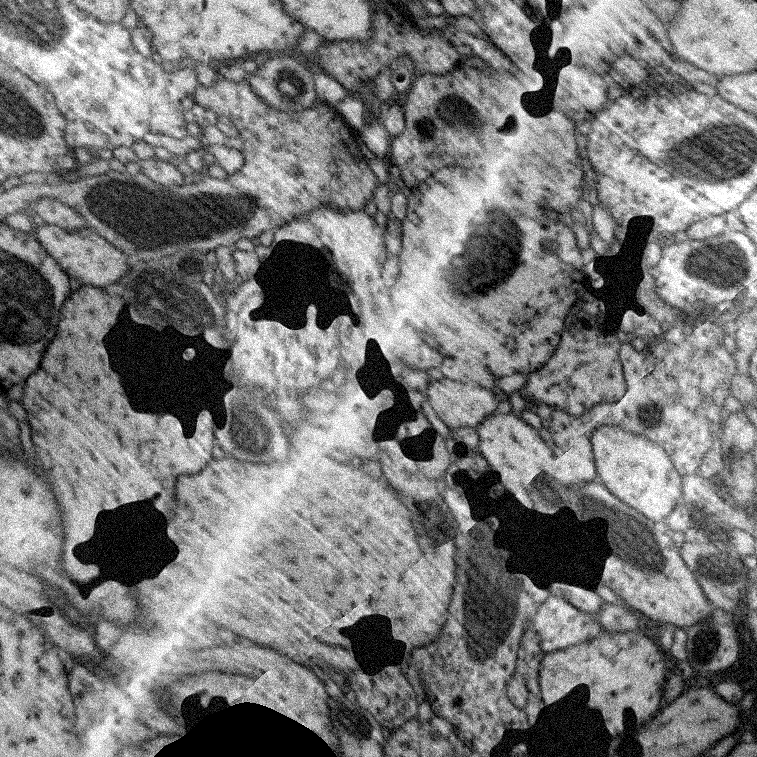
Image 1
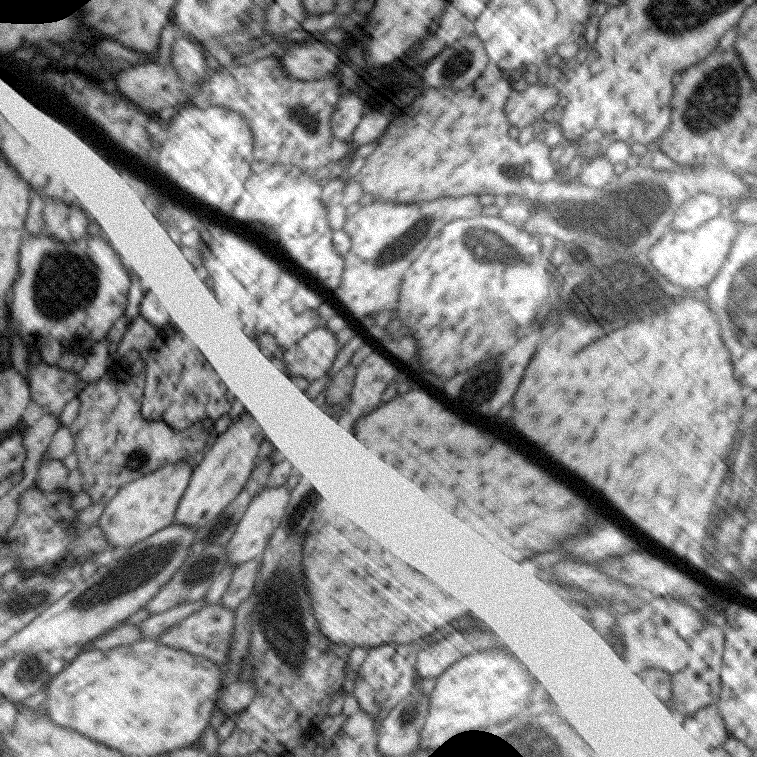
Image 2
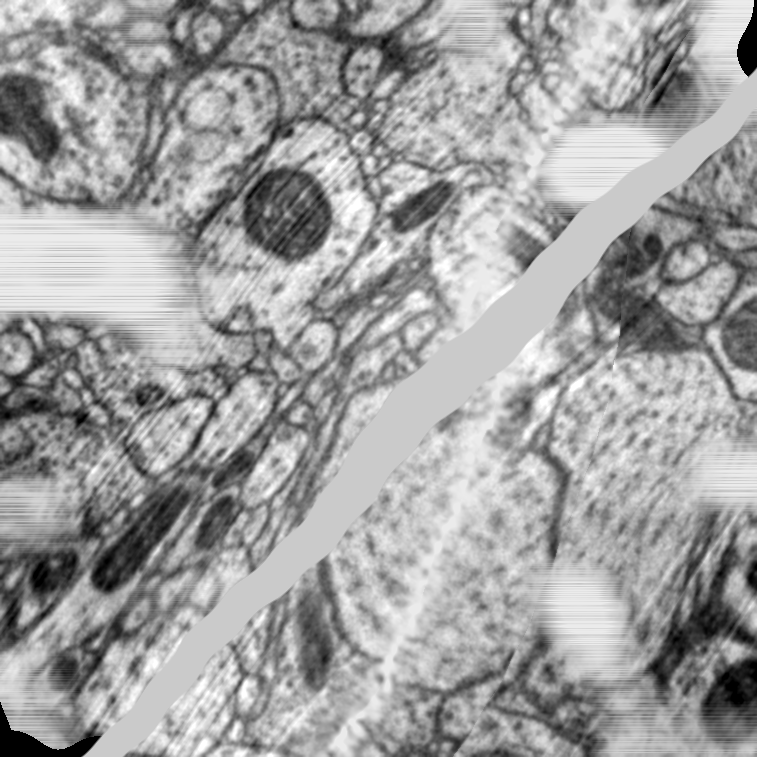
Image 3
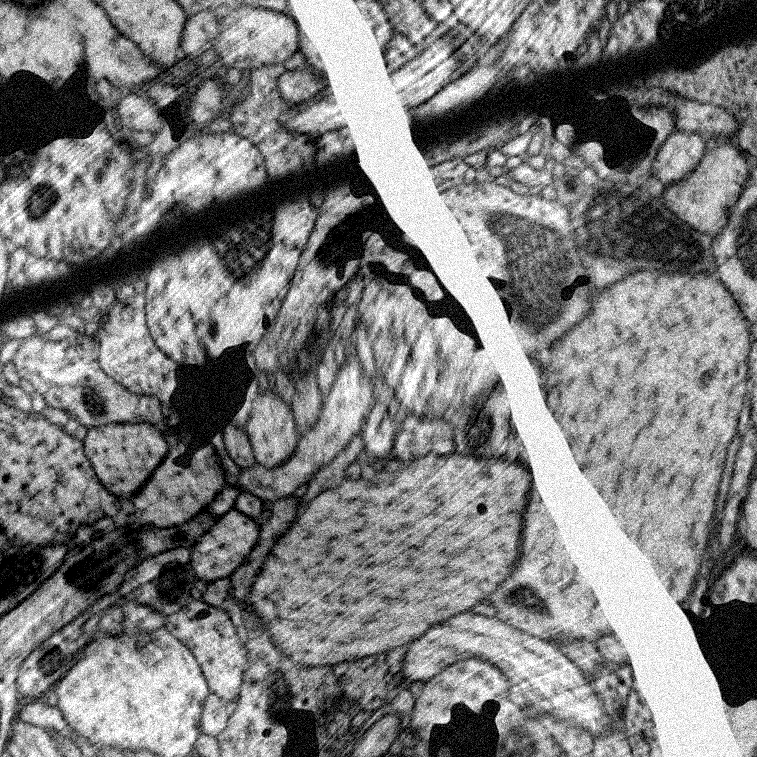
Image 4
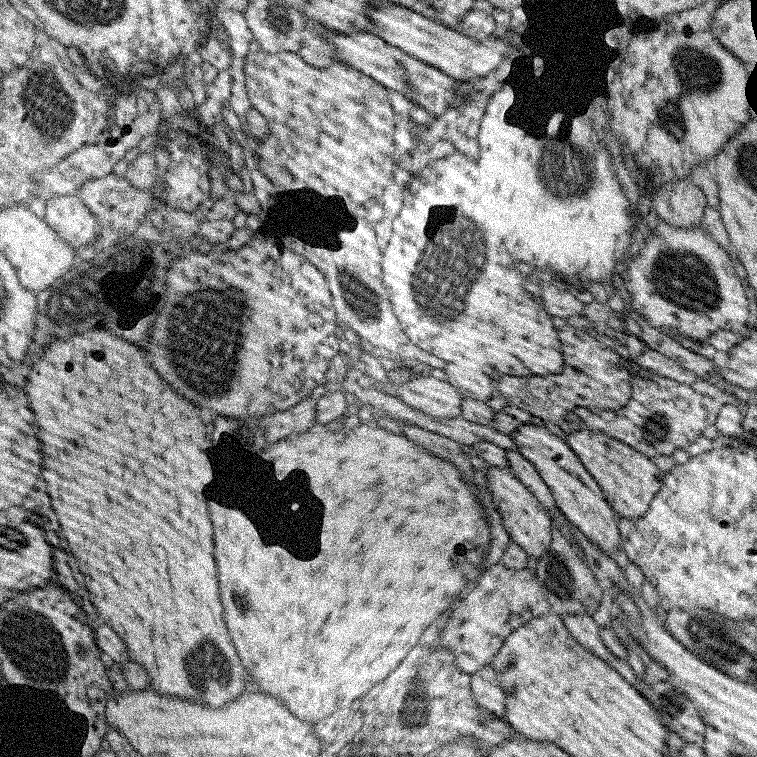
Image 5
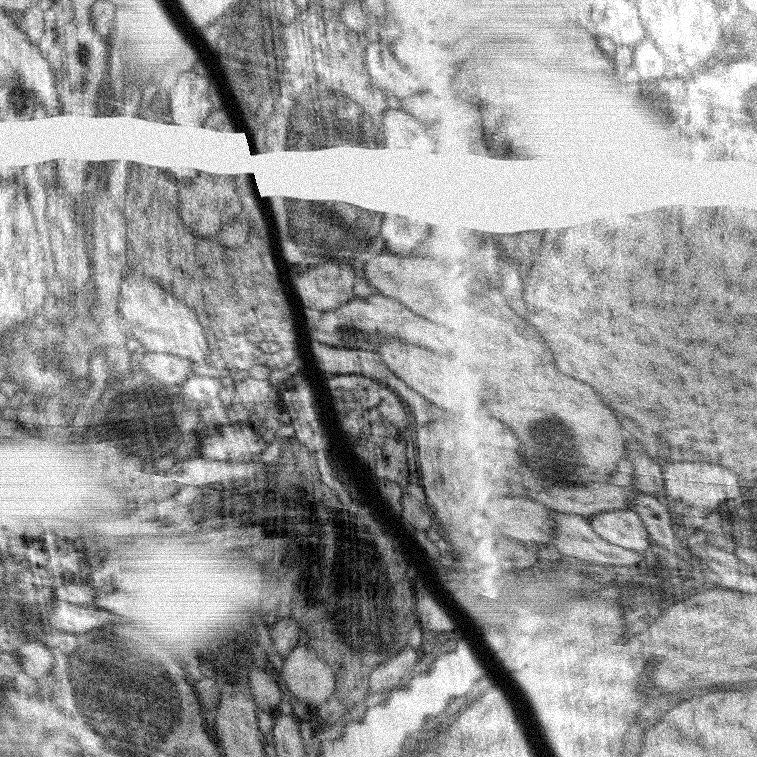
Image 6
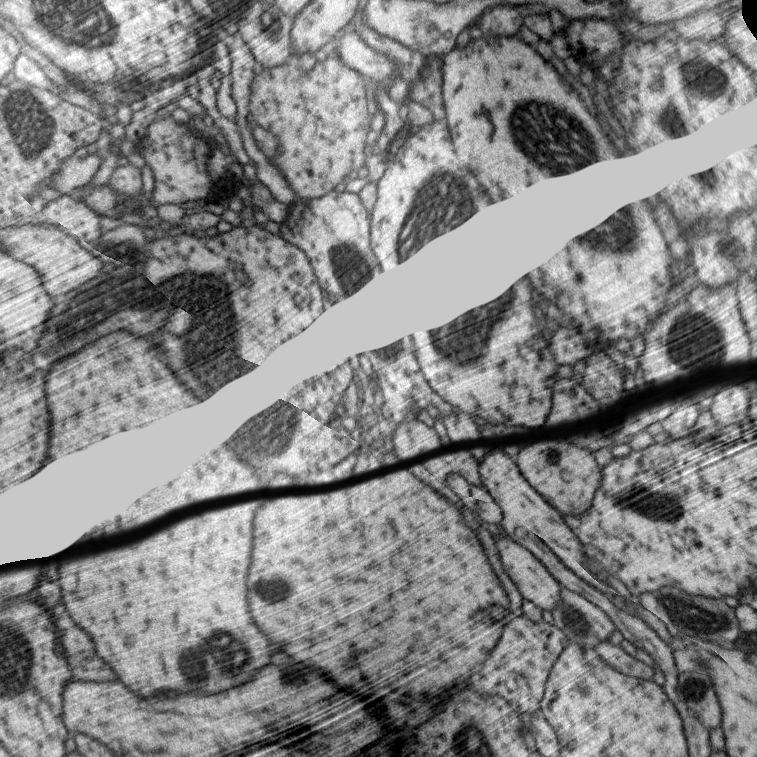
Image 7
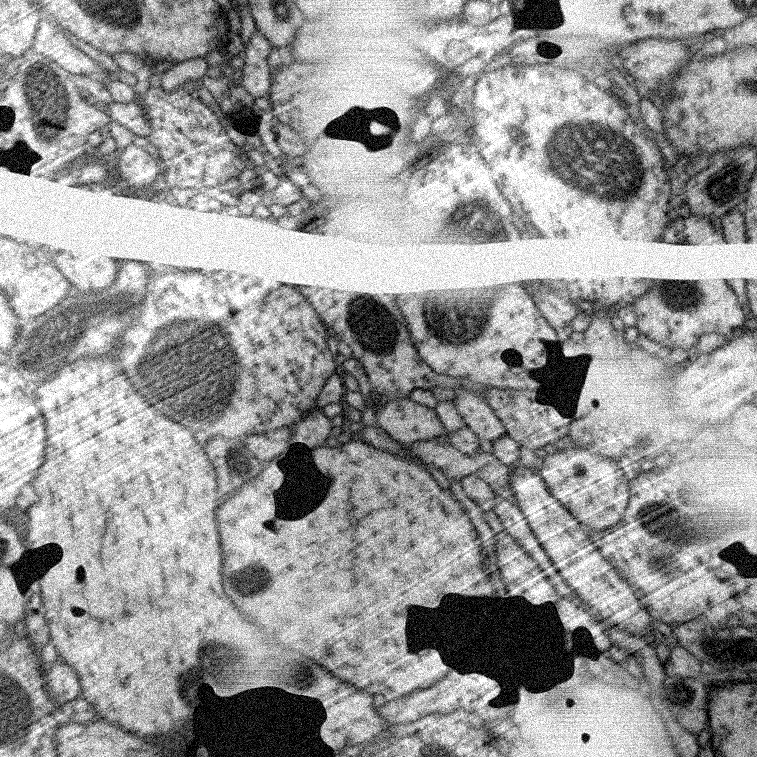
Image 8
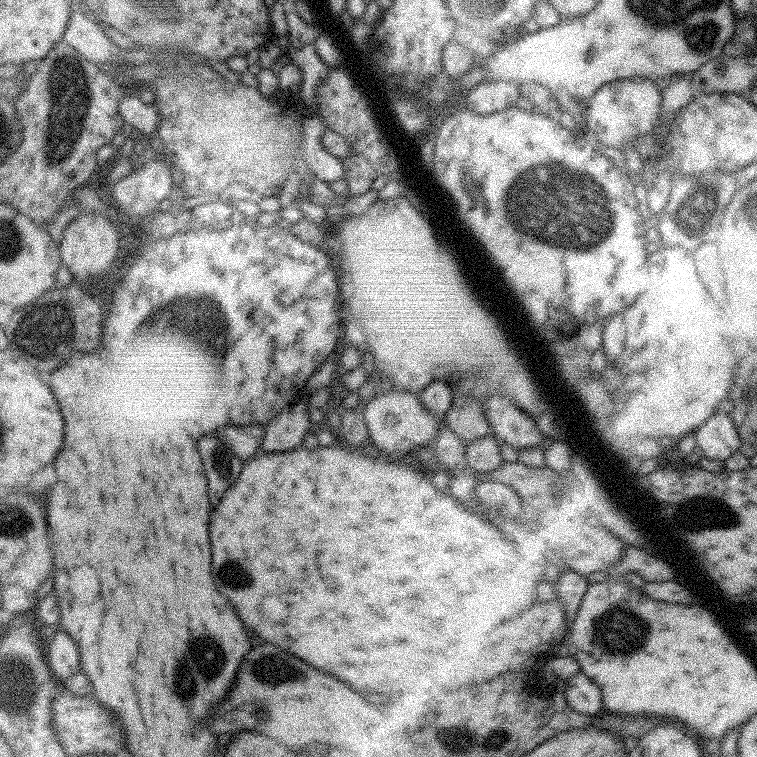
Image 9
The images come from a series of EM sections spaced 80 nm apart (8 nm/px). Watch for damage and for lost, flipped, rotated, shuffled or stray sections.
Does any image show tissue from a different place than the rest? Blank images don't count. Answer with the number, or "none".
6

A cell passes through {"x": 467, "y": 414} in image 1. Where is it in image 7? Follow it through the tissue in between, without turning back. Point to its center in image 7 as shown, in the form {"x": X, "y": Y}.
{"x": 414, "y": 445}

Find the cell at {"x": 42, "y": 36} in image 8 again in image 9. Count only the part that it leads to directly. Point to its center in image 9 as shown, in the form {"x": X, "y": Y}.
{"x": 82, "y": 35}

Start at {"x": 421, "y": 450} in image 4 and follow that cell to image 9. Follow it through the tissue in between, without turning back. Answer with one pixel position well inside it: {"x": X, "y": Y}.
{"x": 244, "y": 443}

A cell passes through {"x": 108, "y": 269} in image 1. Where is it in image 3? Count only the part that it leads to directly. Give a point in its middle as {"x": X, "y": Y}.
{"x": 696, "y": 304}

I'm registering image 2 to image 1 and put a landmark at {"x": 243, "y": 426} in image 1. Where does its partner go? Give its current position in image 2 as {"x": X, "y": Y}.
{"x": 483, "y": 376}

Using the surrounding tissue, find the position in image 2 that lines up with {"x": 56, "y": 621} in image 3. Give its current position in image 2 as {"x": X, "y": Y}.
{"x": 26, "y": 635}

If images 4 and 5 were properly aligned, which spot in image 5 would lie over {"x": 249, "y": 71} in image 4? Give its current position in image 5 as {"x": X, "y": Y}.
{"x": 512, "y": 10}

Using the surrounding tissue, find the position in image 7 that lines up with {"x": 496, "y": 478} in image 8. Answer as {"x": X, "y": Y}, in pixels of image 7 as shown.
{"x": 475, "y": 474}

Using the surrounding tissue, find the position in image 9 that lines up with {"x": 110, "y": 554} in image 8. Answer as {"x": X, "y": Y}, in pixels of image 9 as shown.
{"x": 122, "y": 535}

